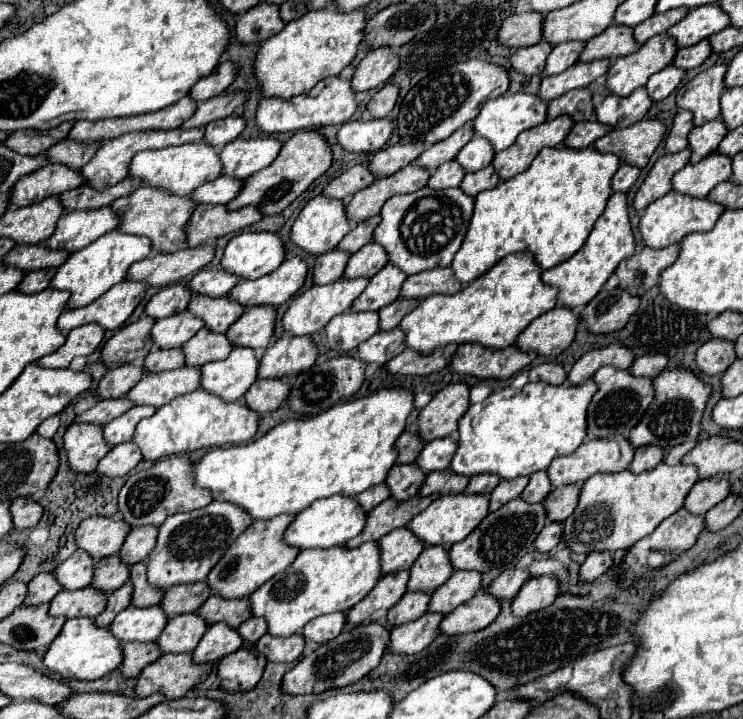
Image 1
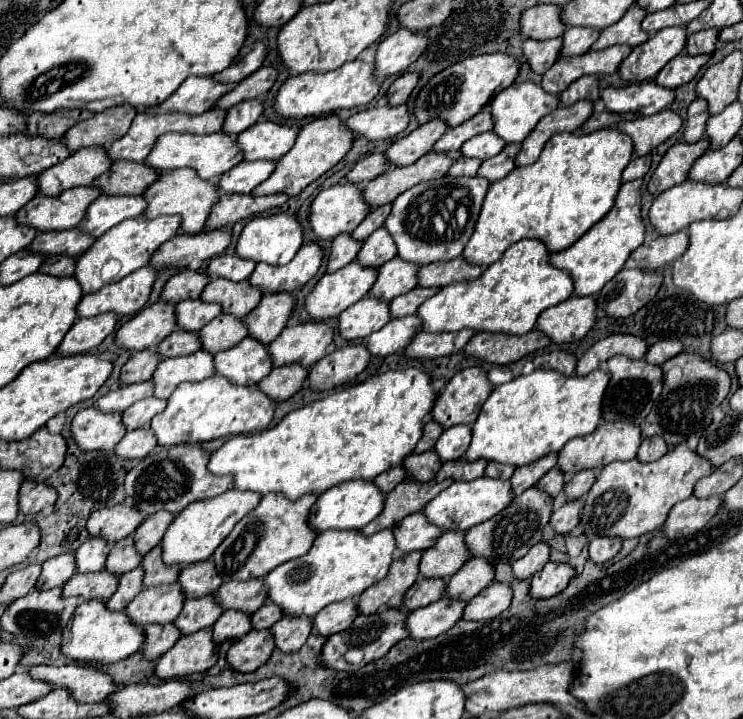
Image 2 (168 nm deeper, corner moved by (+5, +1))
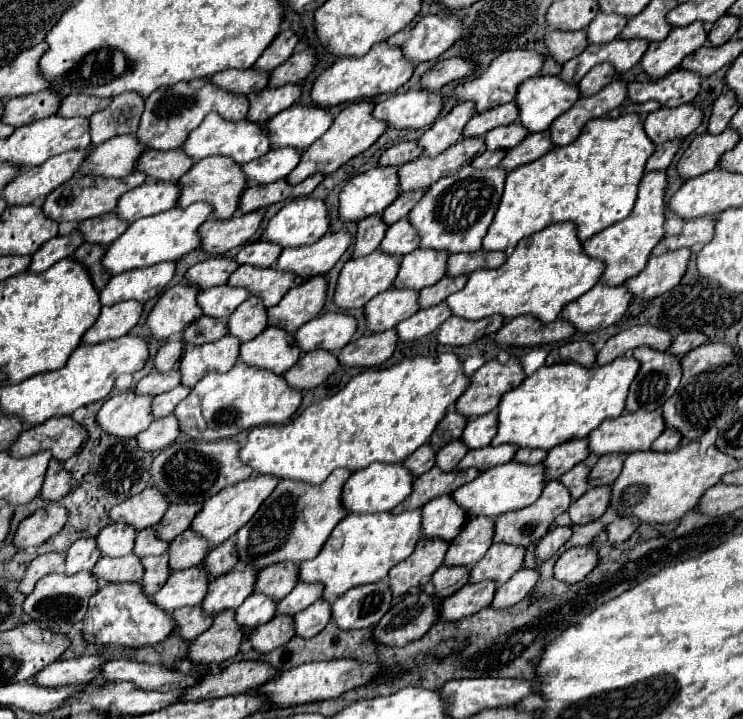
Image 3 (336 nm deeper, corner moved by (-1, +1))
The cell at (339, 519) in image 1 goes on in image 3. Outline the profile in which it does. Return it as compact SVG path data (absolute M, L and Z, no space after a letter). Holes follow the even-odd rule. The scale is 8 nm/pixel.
M372 463L372 467L364 467L364 471L356 471L344 489L342 503L350 513L384 513L400 505L412 493L414 475L402 463Z

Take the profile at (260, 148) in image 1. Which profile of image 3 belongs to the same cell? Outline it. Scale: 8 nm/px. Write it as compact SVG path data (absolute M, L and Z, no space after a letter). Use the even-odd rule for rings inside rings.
M292 105L264 123L270 135L272 149L298 147L300 151L310 147L332 125L334 115L318 105Z

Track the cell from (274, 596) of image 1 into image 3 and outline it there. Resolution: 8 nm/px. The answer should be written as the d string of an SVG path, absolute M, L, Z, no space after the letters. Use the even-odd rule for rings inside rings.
M422 509L402 511L398 515L390 511L386 511L384 515L346 515L334 527L322 551L314 559L302 563L300 581L322 583L326 601L340 597L350 587L382 581L394 565L398 565L412 553L416 541L422 537L420 511Z

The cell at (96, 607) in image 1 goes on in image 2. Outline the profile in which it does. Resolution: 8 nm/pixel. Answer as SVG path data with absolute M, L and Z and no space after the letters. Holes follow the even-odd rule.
M100 571L94 575L76 573L64 585L62 597L80 597L82 601L90 601L90 599L108 601L116 591L116 585L118 585L118 577L110 575L108 571Z

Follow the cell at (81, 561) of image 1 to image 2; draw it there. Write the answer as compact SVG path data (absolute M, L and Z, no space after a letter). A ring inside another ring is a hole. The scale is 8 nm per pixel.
M88 537L88 541L84 541L78 549L76 549L76 573L96 573L102 571L104 561L110 553L110 547L106 541L102 539L94 539Z

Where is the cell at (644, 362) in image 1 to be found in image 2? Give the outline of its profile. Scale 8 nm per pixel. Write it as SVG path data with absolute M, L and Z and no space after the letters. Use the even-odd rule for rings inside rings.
M668 339L668 341L658 341L654 343L648 351L646 351L646 361L654 363L654 365L662 365L668 359L676 357L682 351L682 343L678 339Z

